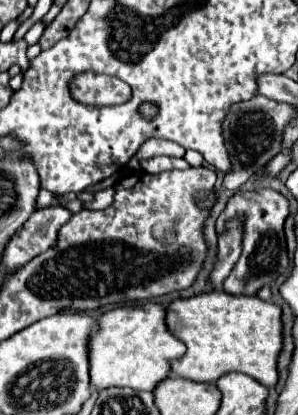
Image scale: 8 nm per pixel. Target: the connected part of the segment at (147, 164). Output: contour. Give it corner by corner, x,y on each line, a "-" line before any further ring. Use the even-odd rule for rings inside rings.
159,156
142,162
141,166
143,171
150,174
161,173
168,171
173,165
182,169
187,169
190,165
184,158
174,158
167,156

